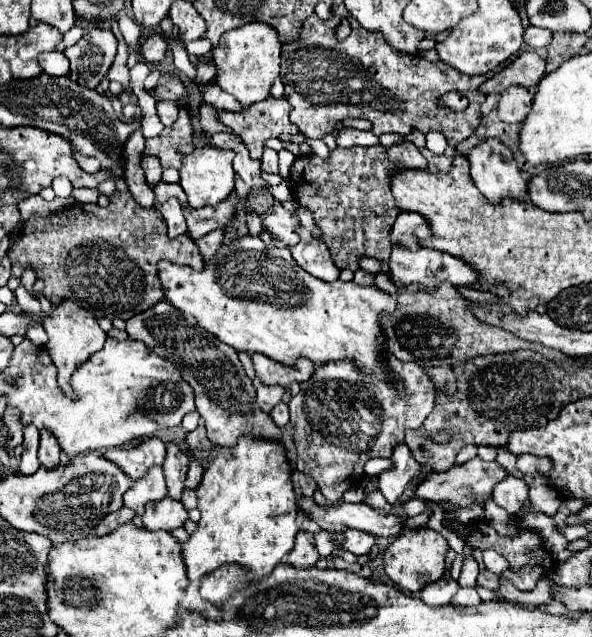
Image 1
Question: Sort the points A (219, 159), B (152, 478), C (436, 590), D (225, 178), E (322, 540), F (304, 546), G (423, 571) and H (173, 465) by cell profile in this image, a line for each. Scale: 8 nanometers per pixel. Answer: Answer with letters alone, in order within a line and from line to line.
A D
B
C
E
F
G
H

